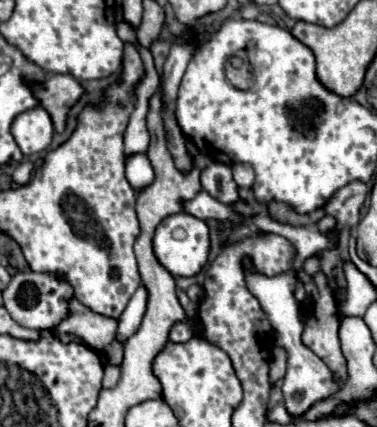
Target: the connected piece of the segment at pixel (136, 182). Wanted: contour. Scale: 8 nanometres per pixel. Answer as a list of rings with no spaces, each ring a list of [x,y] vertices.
[[[136,154],[126,158],[126,178],[132,184],[132,188],[138,188],[138,190],[148,186],[154,180],[154,170],[146,154]]]

